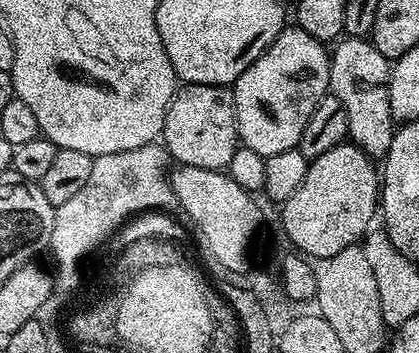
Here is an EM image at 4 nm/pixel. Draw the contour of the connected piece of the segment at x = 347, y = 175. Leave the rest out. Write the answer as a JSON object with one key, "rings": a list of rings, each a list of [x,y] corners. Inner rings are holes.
{"rings":[[[344,141],[329,153],[321,153],[321,157],[310,160],[305,173],[305,181],[297,185],[297,193],[293,197],[282,200],[281,229],[288,234],[292,248],[304,256],[321,258],[330,257],[345,249],[346,246],[358,244],[367,235],[370,224],[377,219],[377,208],[381,203],[381,175],[373,164],[372,156],[355,143]]]}

